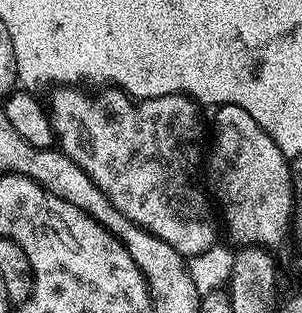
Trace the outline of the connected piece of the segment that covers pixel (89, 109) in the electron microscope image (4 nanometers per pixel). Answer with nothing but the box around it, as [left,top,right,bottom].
[46,85,218,259]

